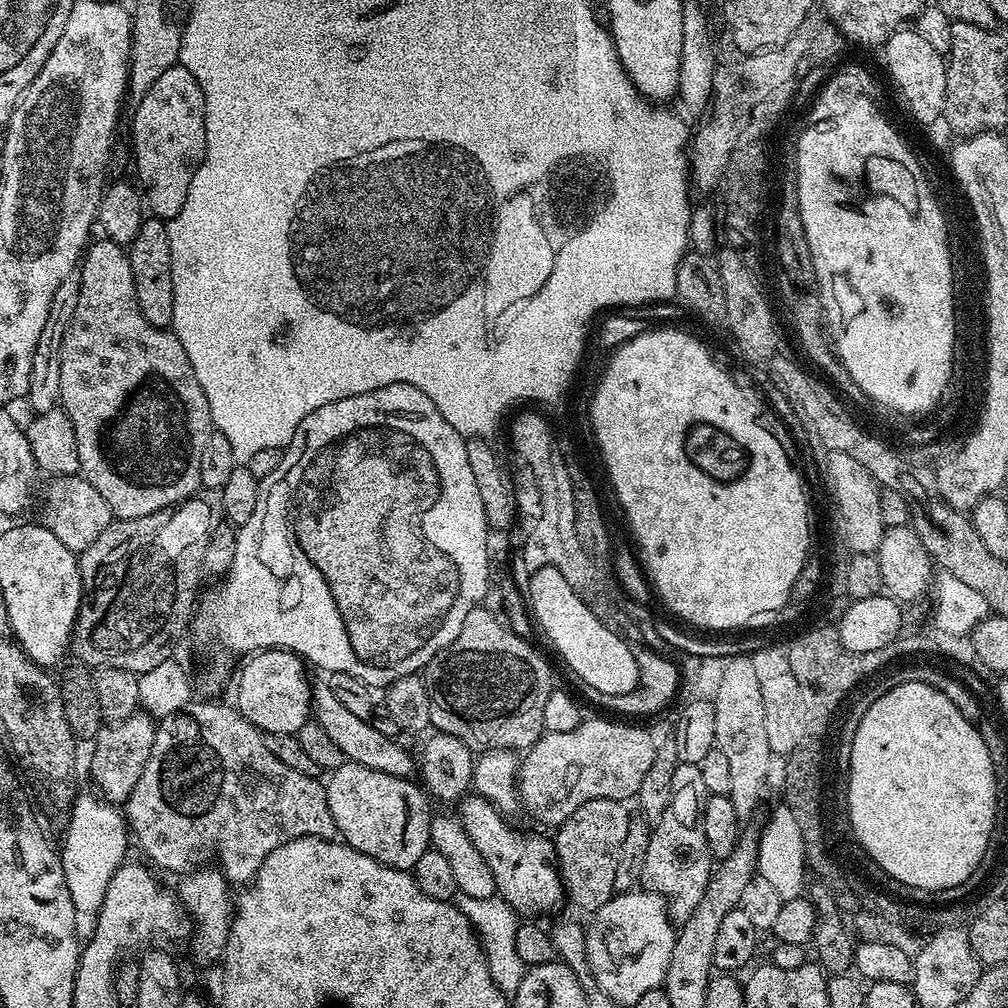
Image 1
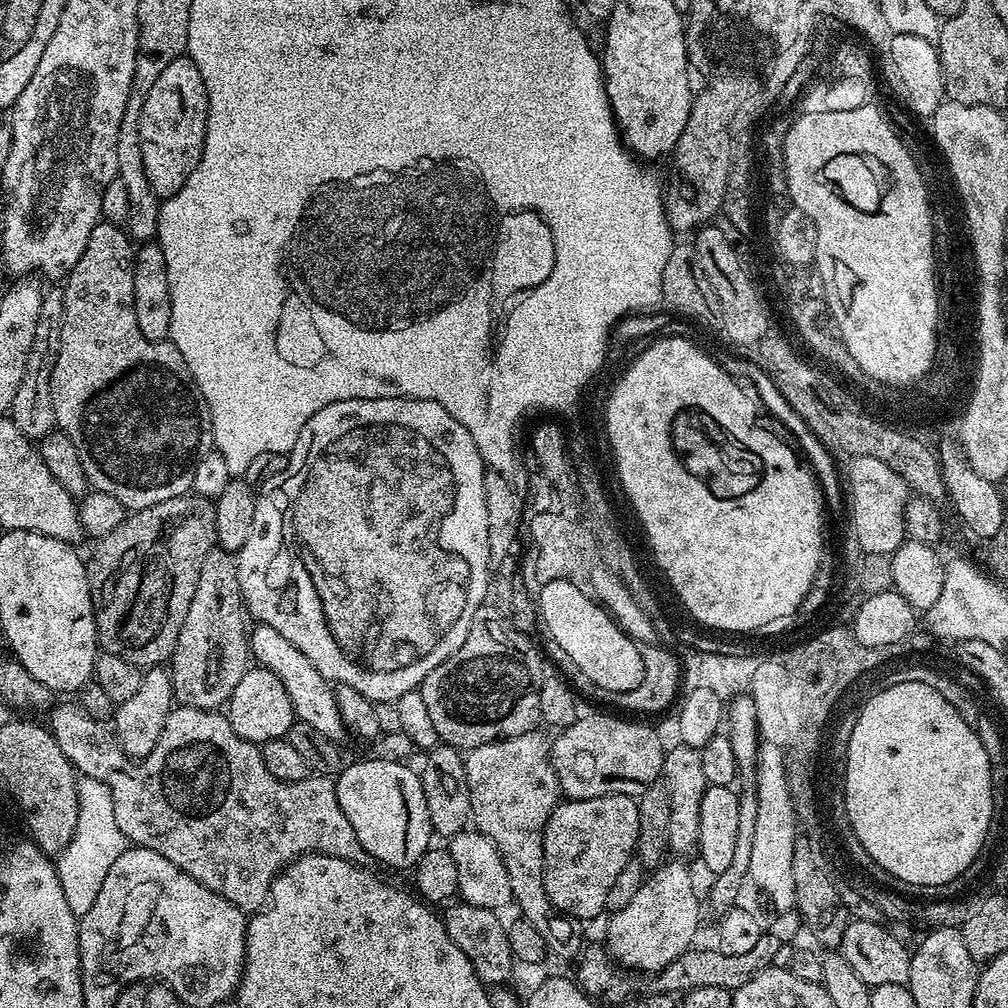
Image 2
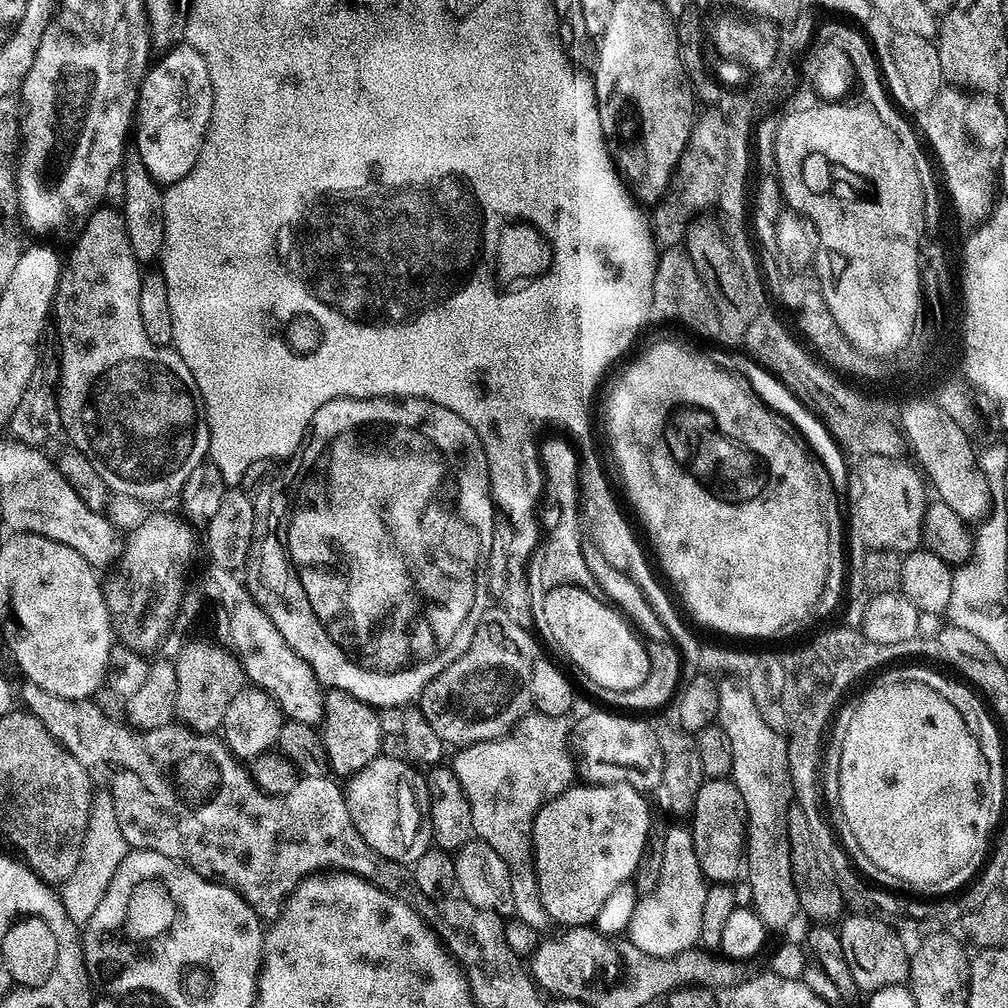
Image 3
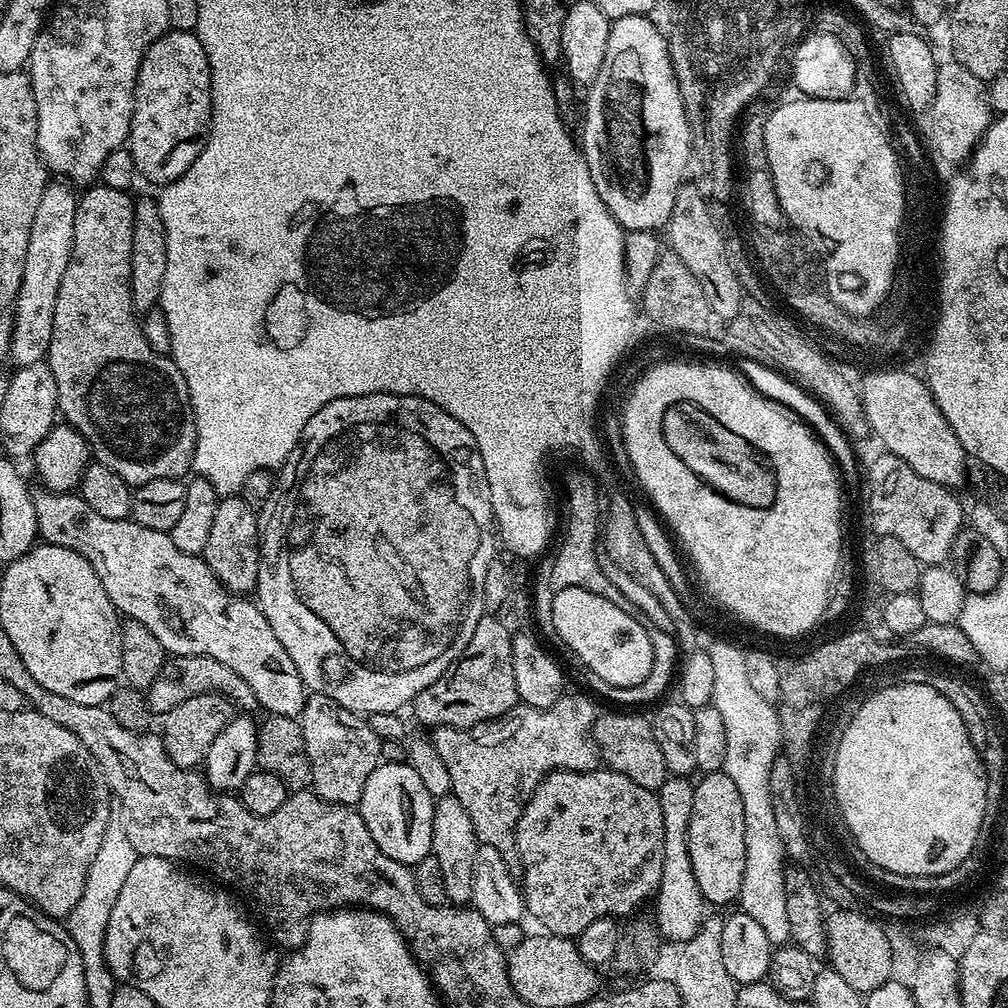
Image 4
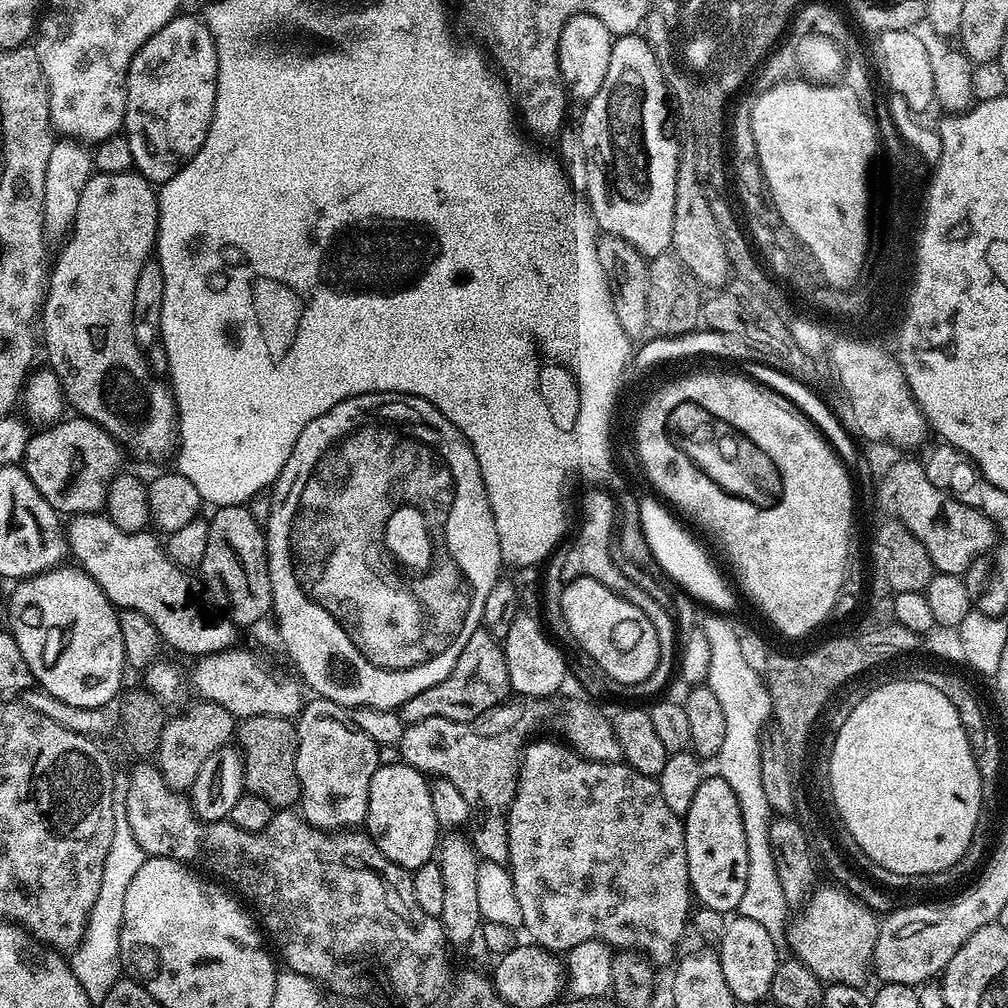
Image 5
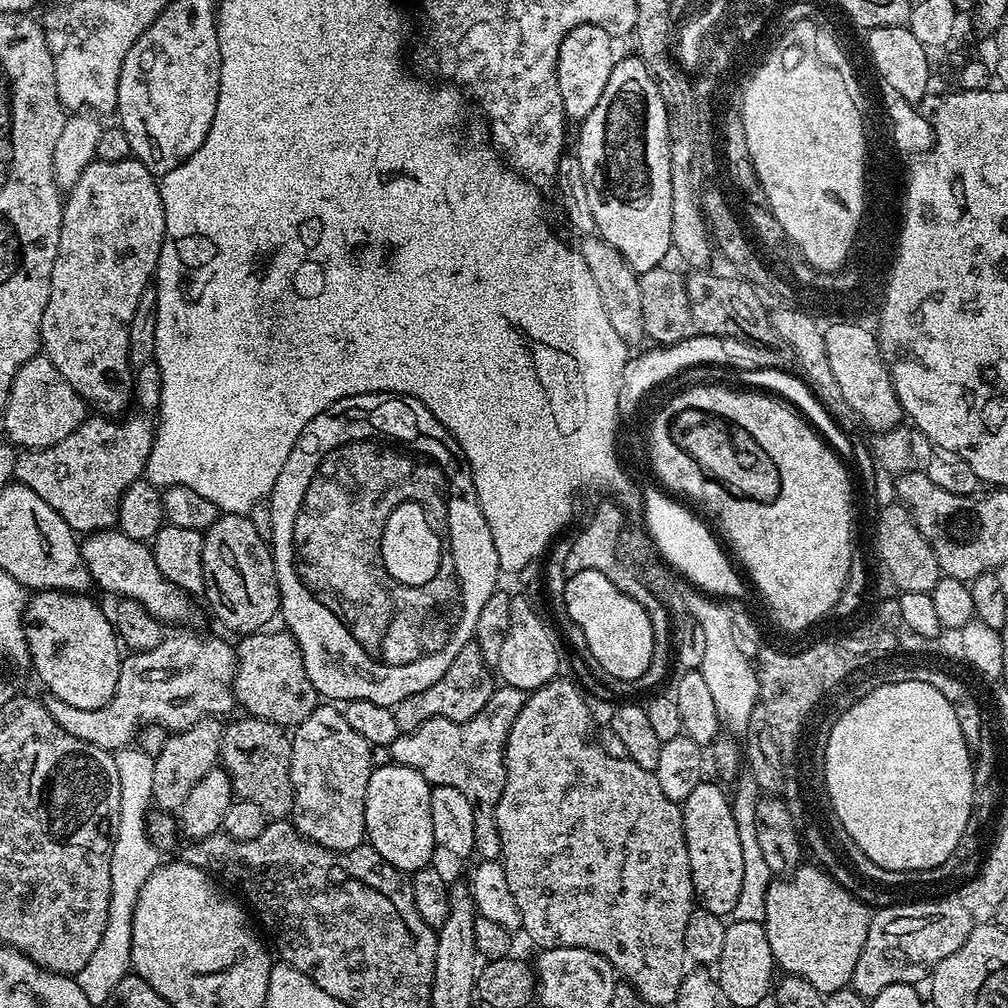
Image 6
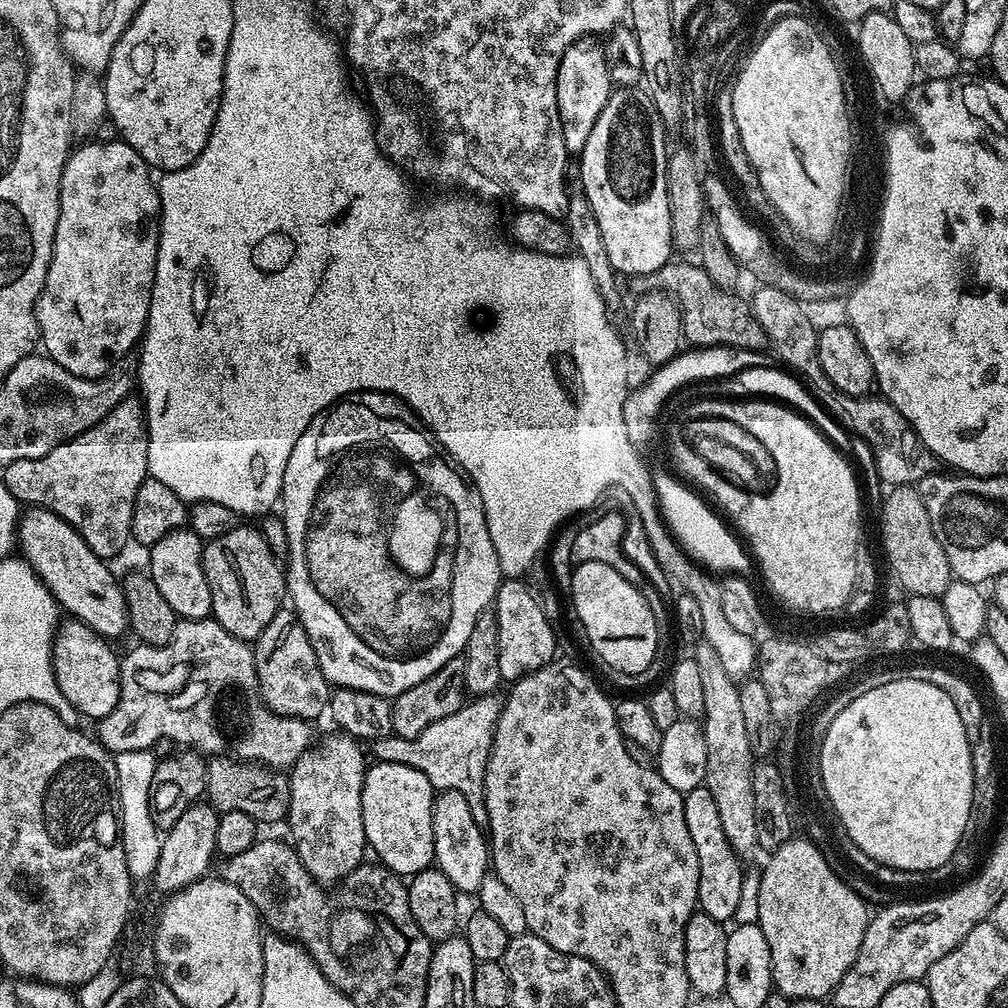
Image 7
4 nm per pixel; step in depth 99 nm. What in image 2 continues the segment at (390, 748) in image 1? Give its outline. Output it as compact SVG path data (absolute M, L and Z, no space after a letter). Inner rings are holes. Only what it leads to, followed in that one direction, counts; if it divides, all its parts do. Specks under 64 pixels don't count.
M257 623L255 627L256 629L251 629L250 632L251 659L259 667L271 670L278 678L278 682L286 686L286 694L290 694L295 719L306 722L306 726L314 726L314 730L326 734L326 738L337 742L343 741L346 729L342 714L338 710L333 685L316 669L314 662L310 662L310 658L306 658L306 654L302 654L302 650L298 650L294 642L282 638L278 630L261 623Z

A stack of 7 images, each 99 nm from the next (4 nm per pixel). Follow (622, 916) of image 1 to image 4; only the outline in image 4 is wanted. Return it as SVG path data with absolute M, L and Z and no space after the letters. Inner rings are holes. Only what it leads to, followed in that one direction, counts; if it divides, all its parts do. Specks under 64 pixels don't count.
M669 775L659 788L662 806L662 830L664 831L664 861L662 862L662 882L654 897L656 912L654 919L665 941L685 942L694 938L706 917L706 901L702 890L698 890L698 878L694 878L694 866L690 866L690 846L688 827L690 810L694 806L694 784L689 777Z

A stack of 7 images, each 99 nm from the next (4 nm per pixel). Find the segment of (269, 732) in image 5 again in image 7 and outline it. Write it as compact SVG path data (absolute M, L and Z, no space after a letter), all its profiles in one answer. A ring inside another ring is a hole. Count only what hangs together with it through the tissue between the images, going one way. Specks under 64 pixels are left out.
M228 754L213 755L207 766L206 800L217 813L242 810L242 814L250 814L261 825L276 824L279 820L281 823L287 817L290 780L283 771L259 762L241 762Z

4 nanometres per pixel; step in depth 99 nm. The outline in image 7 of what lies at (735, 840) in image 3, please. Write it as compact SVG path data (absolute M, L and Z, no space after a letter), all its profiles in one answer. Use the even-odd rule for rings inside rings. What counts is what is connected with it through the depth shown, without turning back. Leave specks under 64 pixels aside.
M701 786L684 793L684 809L686 830L690 830L694 851L698 853L699 911L721 922L731 921L738 910L738 897L742 895L745 869L740 868L741 857L732 848L725 831L722 830L721 815L718 814L717 803L714 802L714 797L708 788Z

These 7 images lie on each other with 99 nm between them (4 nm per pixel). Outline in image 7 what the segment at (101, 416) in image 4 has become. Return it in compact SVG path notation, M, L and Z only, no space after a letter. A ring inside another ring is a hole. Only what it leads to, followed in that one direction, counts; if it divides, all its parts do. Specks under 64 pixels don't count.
M121 139L112 140L108 143L84 142L80 149L73 151L62 170L60 179L60 213L58 214L58 226L52 243L52 257L46 274L44 289L40 291L40 297L36 303L36 321L40 327L39 343L43 351L58 366L70 370L70 374L81 376L87 380L96 380L105 376L108 369L120 359L121 356L129 355L132 348L141 343L144 335L144 326L148 323L148 311L150 310L150 298L154 286L154 274L156 273L156 259L158 258L158 246L160 245L160 194L157 181L152 180L153 173L150 166L135 150Z

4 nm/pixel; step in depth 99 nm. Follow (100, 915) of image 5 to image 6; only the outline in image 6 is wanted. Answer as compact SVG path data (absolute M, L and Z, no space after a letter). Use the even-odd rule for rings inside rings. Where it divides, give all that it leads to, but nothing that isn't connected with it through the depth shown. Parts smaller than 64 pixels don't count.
M136 746L131 750L115 753L114 766L118 766L120 805L116 811L116 831L110 858L108 917L98 946L94 946L94 954L90 954L86 966L82 966L82 970L74 977L78 986L82 986L82 994L86 994L86 998L93 1002L103 1002L106 998L110 998L110 994L114 994L114 986L118 986L118 982L122 982L122 978L132 972L130 938L134 906L138 902L138 894L146 878L150 878L150 874L154 874L154 870L162 863L161 849L157 848L156 843L148 835L150 803L153 801L154 757Z

